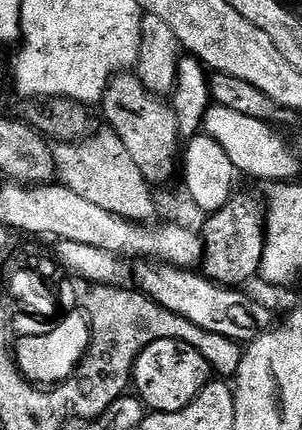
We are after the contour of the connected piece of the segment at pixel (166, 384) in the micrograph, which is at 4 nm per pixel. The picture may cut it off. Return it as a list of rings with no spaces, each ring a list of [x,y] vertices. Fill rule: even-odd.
[[[156,340],[156,344],[148,344],[134,365],[132,390],[142,399],[147,411],[156,414],[180,412],[196,400],[205,386],[212,380],[212,371],[208,360],[196,352],[196,348],[188,348],[188,344],[180,344],[180,340]]]

